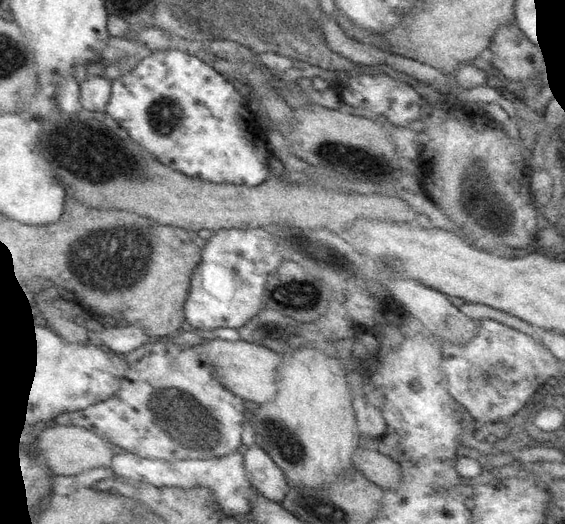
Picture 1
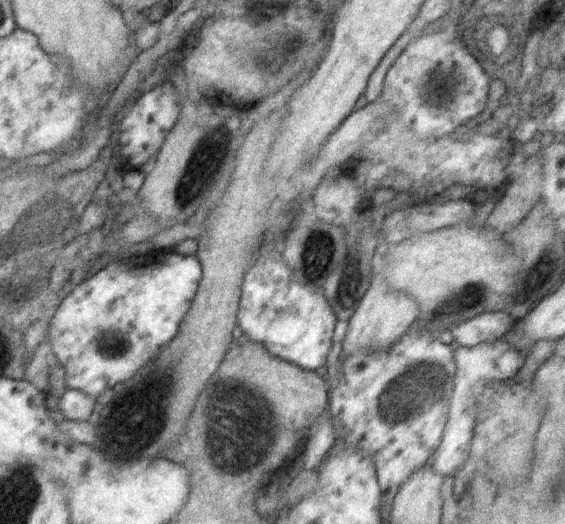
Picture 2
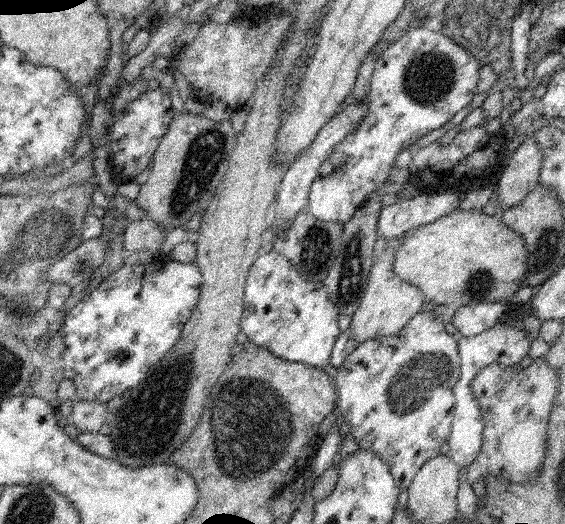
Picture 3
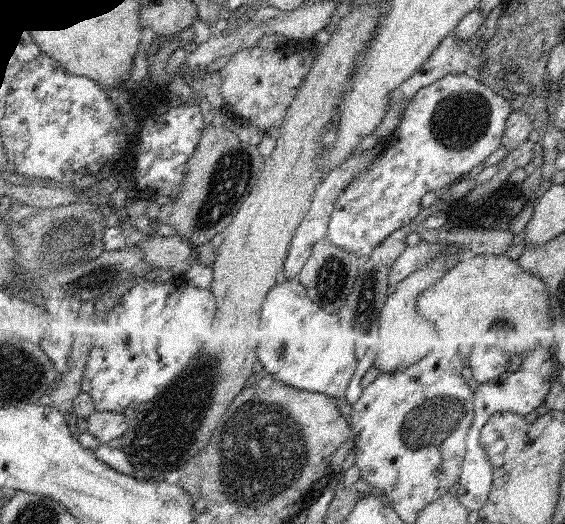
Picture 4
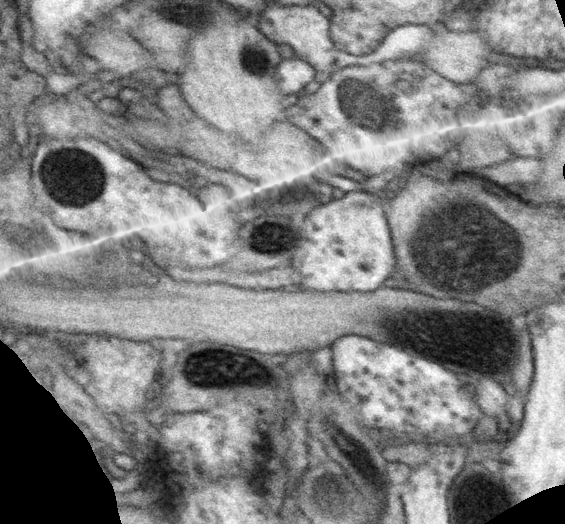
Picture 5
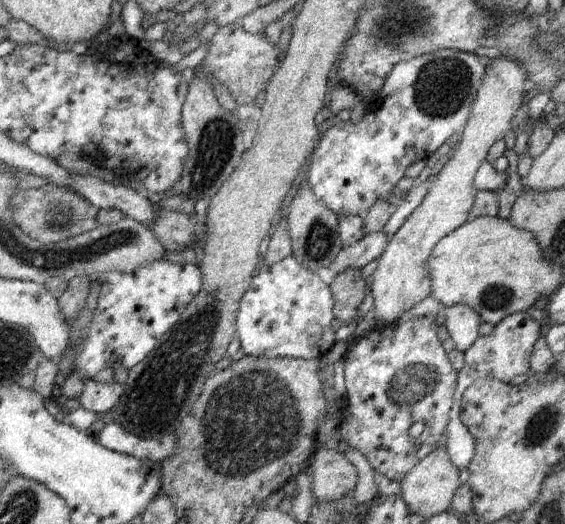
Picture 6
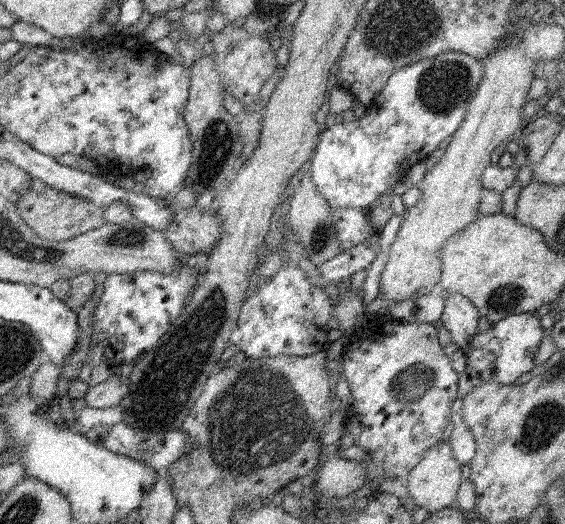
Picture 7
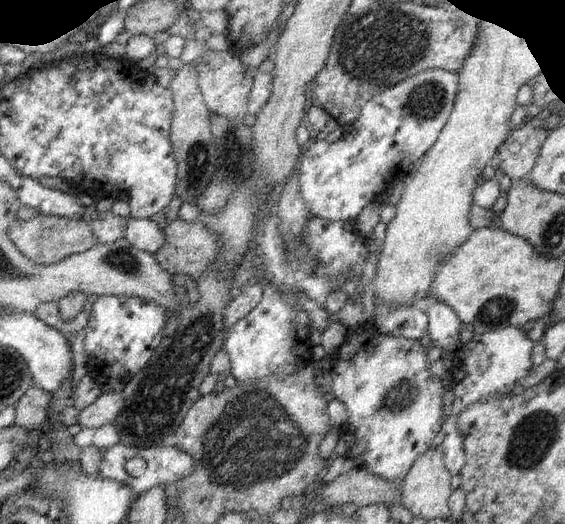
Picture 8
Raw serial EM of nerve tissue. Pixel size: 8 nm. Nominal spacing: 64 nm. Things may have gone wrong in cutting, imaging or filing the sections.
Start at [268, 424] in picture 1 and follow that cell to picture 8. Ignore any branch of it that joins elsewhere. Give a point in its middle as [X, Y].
[494, 281]

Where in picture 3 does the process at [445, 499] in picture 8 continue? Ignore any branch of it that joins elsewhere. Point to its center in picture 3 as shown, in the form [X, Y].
[433, 497]

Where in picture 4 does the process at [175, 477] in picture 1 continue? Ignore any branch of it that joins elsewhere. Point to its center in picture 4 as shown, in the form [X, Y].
[522, 392]

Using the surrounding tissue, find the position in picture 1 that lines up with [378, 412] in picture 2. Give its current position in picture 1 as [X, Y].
[159, 390]

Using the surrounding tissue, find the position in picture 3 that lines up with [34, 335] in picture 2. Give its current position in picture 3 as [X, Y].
[39, 350]

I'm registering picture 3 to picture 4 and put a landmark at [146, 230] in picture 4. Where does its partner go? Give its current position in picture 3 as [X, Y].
[126, 213]

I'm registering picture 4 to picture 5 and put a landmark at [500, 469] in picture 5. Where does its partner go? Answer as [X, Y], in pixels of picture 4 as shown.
[44, 407]

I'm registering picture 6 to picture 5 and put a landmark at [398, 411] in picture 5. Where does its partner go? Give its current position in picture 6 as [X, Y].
[111, 307]

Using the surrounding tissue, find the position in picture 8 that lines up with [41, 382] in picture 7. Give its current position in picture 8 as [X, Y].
[28, 405]

